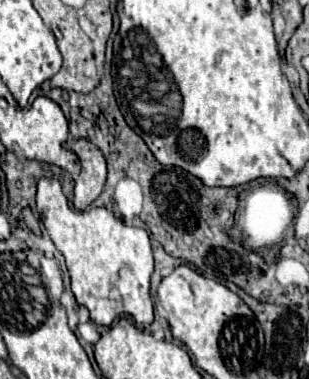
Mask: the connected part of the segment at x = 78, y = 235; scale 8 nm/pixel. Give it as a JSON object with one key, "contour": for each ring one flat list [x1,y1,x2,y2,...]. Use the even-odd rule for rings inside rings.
{"contour":[[55,178,39,180,37,210,55,248,65,256,77,302,91,312,95,324,109,326,117,316,131,316,139,324,153,322,153,302,149,298,153,250,147,230,125,226,107,208,71,210]]}

